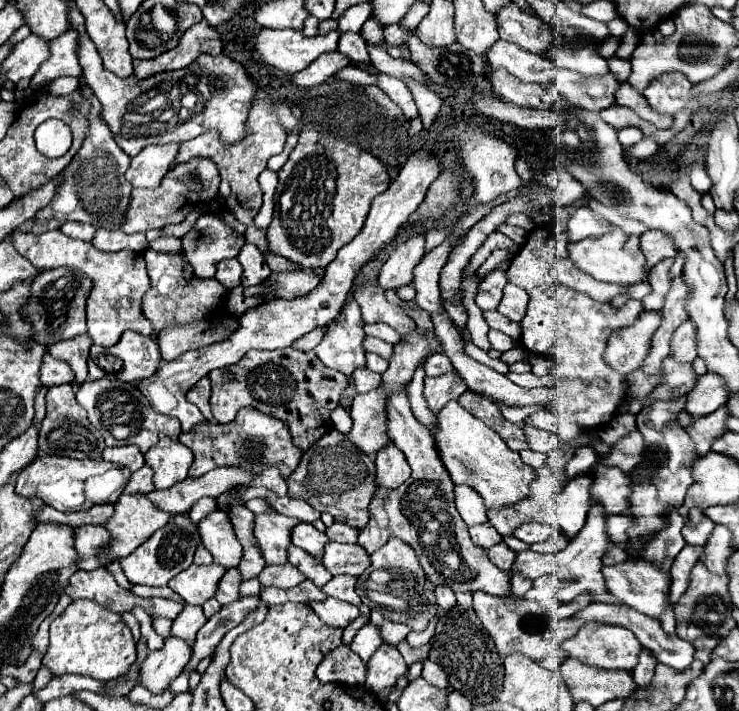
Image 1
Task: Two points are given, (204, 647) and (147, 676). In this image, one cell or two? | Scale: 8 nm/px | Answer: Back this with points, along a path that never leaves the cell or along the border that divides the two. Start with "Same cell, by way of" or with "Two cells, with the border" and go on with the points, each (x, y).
Two cells, with the border (167, 691), (172, 680), (180, 676), (181, 671), (190, 661), (192, 646)

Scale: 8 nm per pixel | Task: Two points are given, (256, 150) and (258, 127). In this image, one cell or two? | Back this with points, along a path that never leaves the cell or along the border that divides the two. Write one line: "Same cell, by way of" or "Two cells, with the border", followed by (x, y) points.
Same cell, by way of (260, 138)

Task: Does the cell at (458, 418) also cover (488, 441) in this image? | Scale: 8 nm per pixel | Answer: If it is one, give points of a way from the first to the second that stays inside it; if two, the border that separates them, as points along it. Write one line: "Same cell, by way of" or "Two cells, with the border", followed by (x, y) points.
Same cell, by way of (470, 434)

